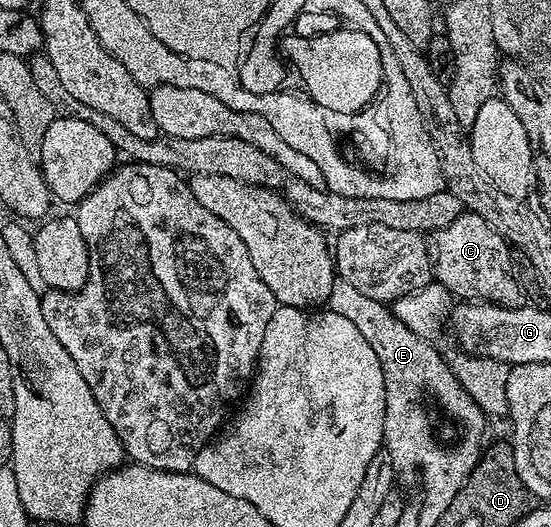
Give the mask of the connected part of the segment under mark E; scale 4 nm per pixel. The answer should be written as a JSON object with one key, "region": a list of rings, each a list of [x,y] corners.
{"region":[[[337,279],[334,290],[326,303],[327,311],[347,318],[352,325],[362,330],[362,338],[373,347],[382,369],[383,386],[385,387],[386,414],[383,415],[383,449],[388,461],[394,466],[397,479],[410,482],[417,478],[424,489],[432,478],[428,478],[430,464],[438,456],[436,440],[426,434],[427,412],[418,404],[418,390],[429,390],[433,398],[443,410],[443,415],[450,419],[456,412],[464,412],[470,436],[485,439],[487,435],[487,414],[463,388],[452,370],[449,359],[441,352],[432,348],[433,341],[412,331],[404,322],[397,318],[391,307],[378,299],[367,298],[366,294],[354,290],[348,282]]]}

